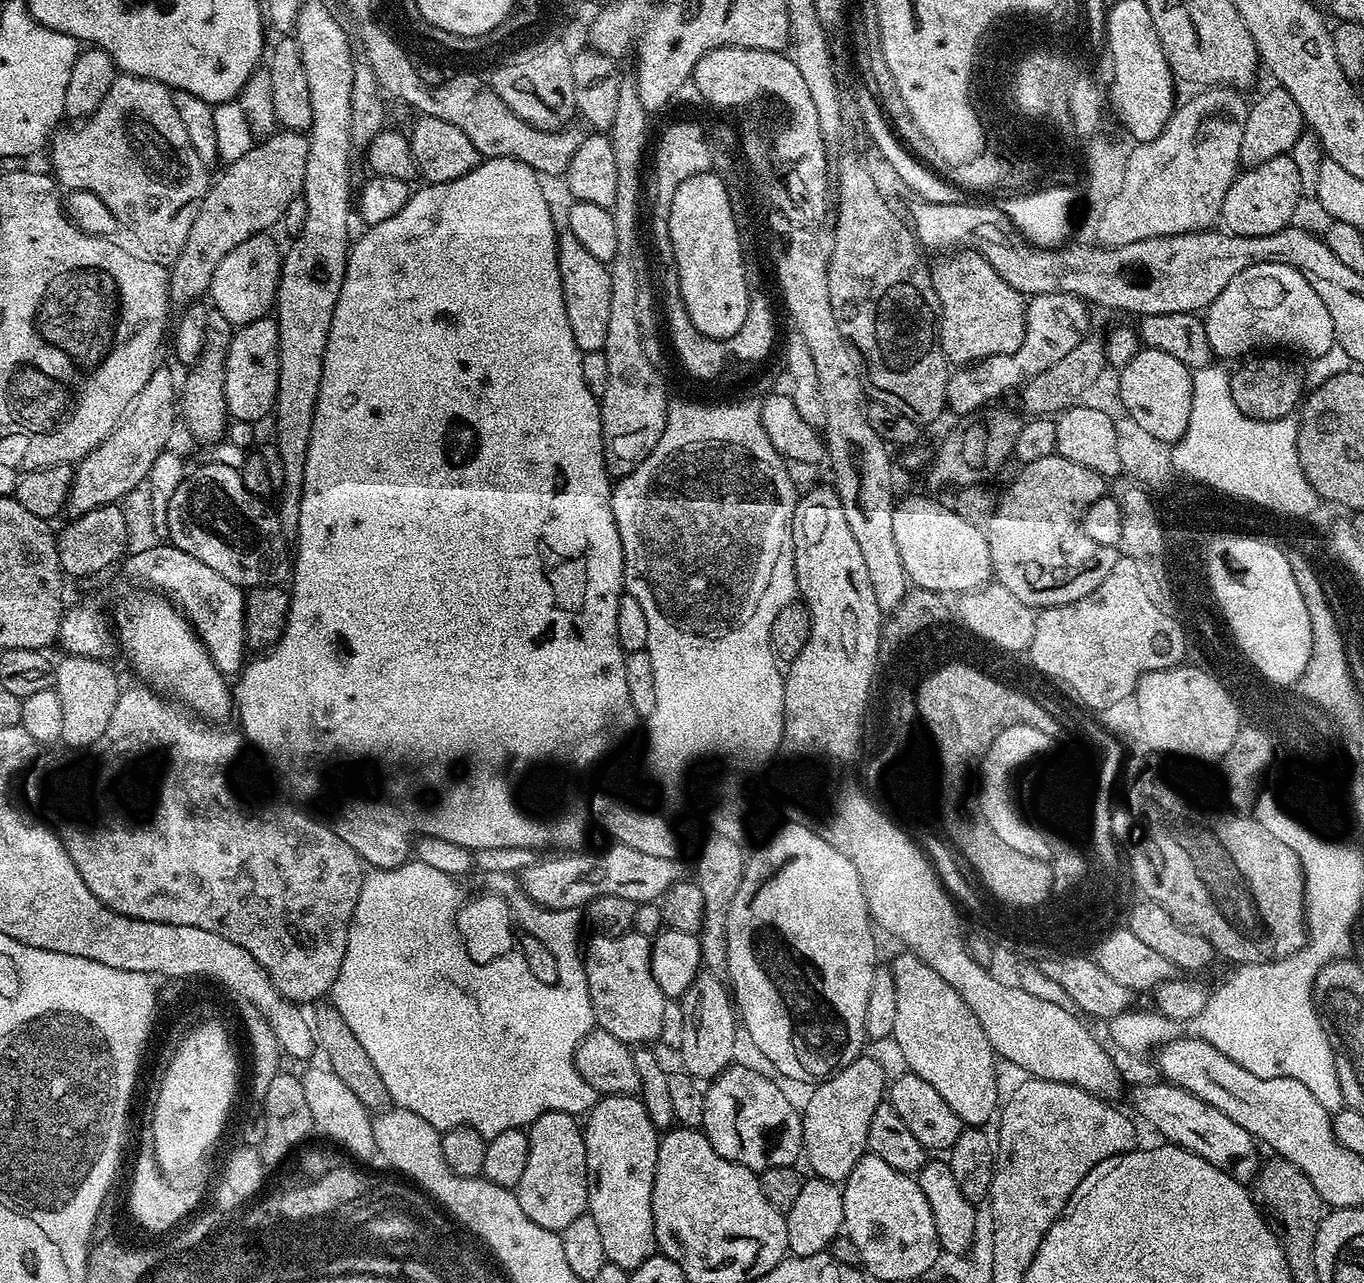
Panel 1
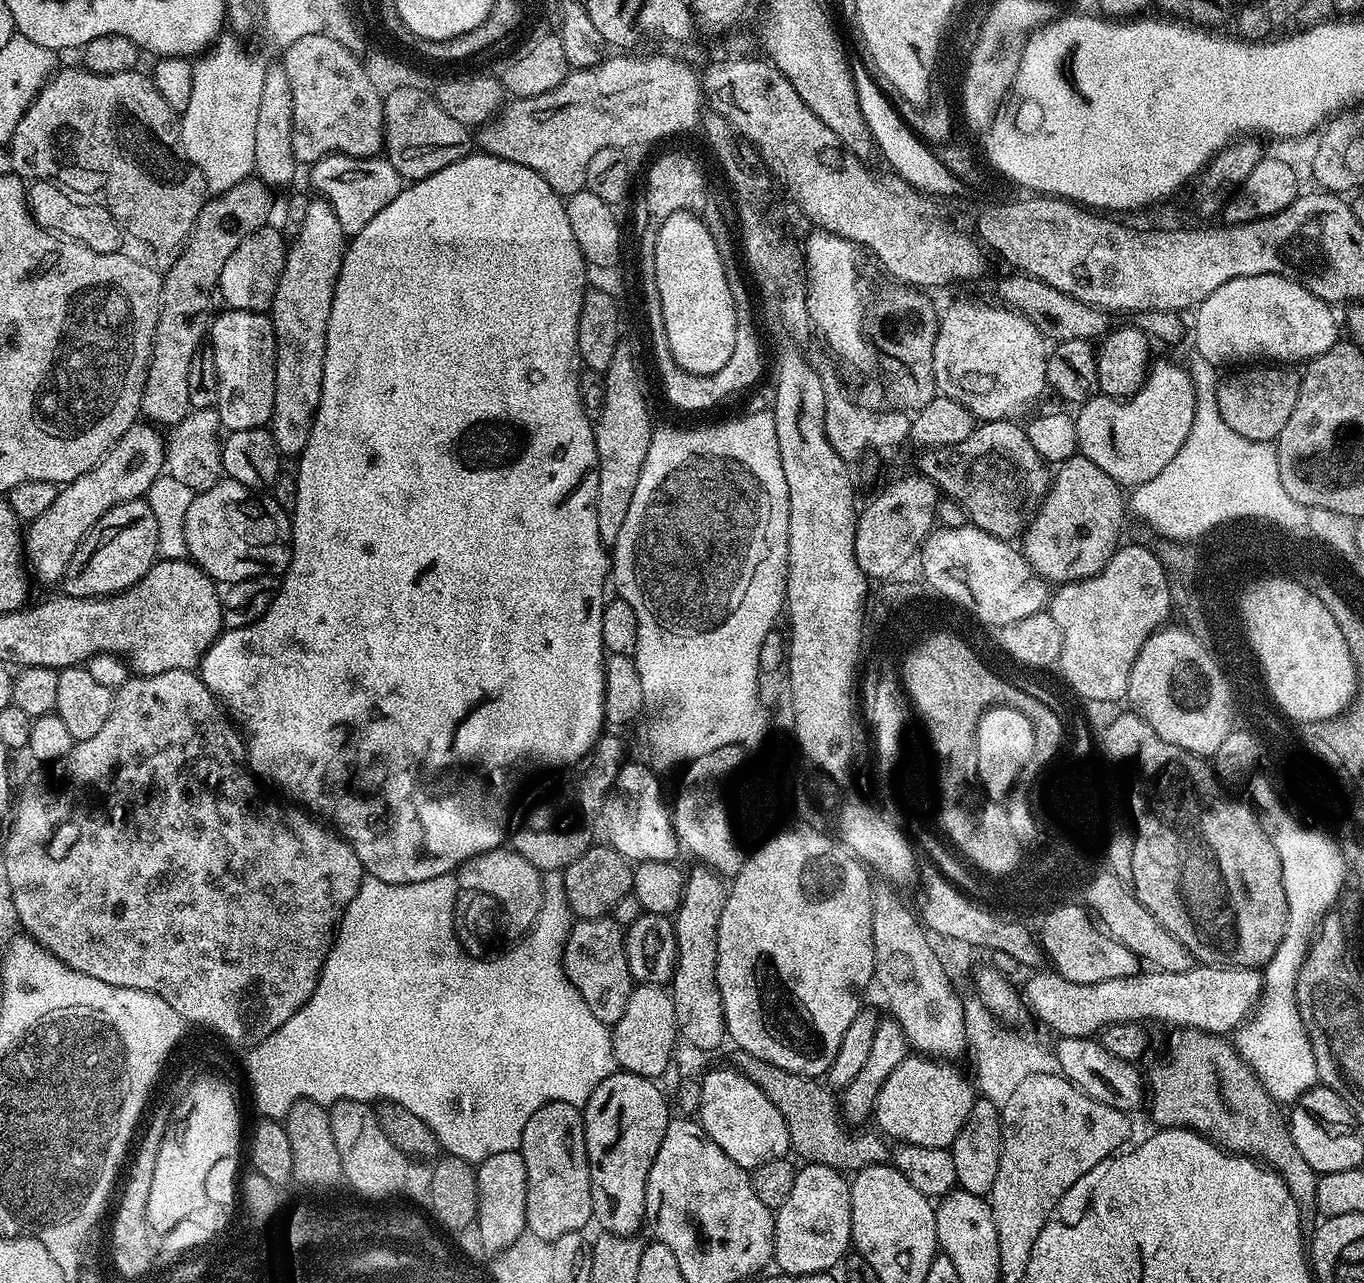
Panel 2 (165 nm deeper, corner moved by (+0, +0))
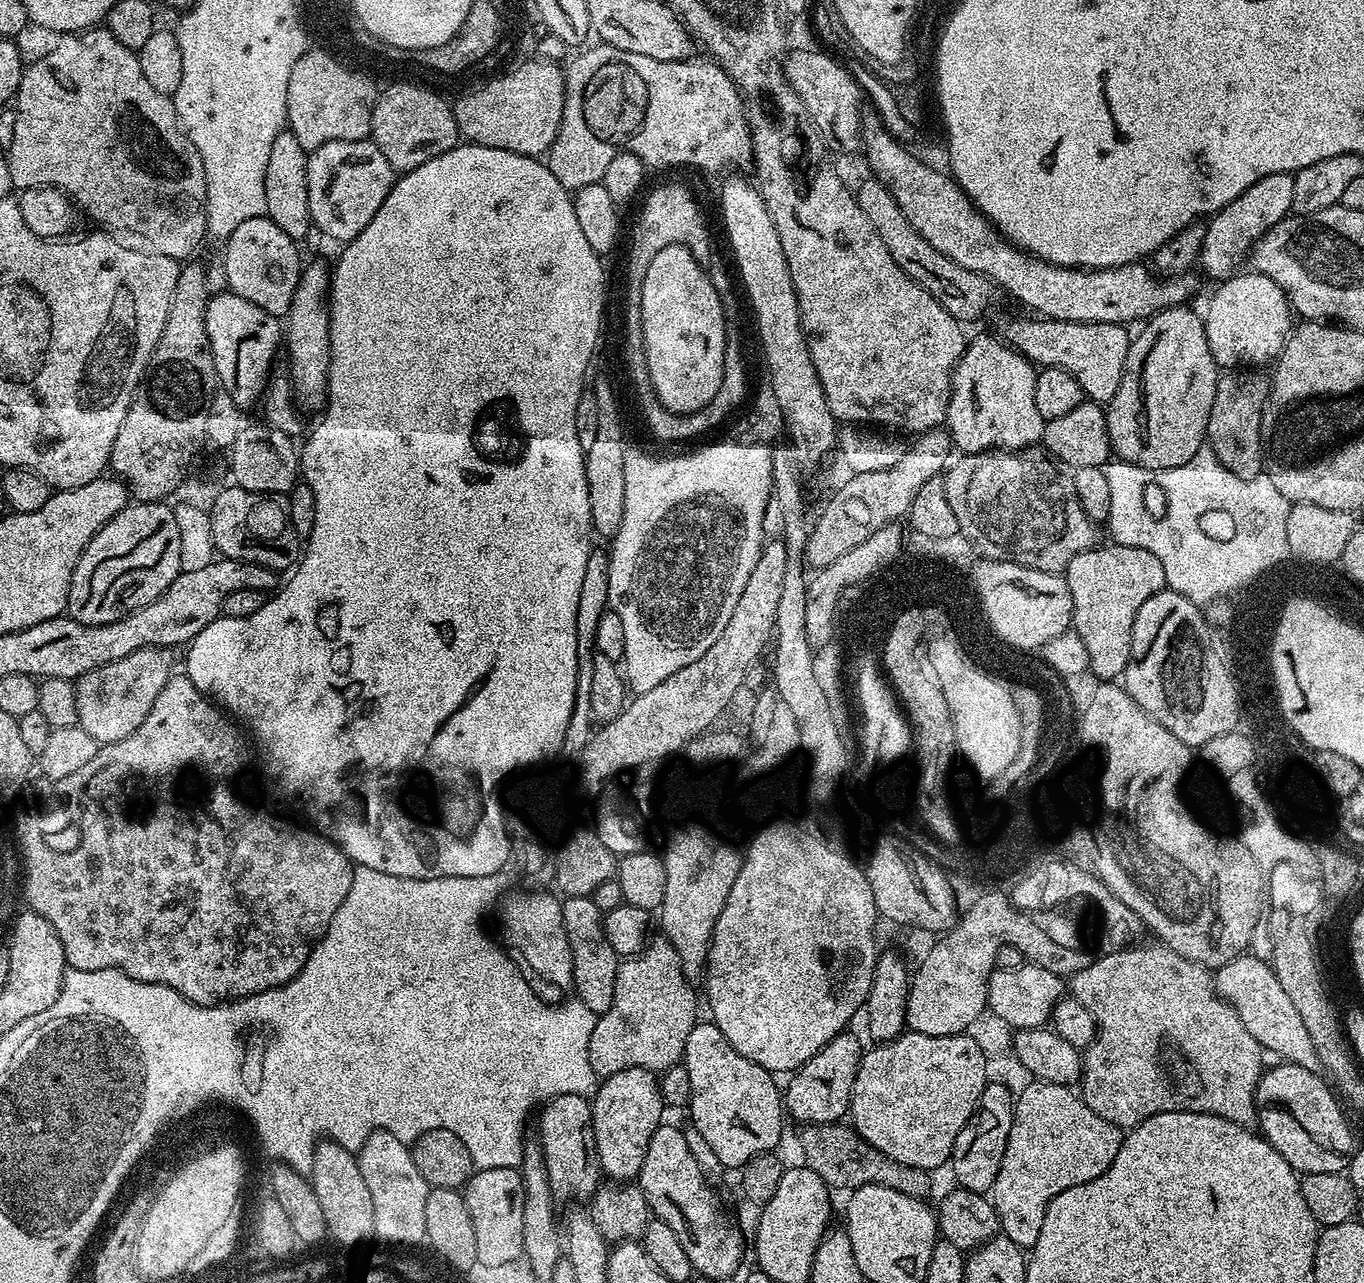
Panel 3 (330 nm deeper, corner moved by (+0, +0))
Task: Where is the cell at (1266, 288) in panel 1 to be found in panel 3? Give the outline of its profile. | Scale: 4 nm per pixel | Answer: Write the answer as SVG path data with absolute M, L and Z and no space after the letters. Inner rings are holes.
M1251 270L1245 271L1245 276L1241 274L1233 274L1228 277L1227 280L1223 281L1219 285L1220 288L1212 296L1212 301L1208 304L1208 312L1203 313L1204 317L1204 329L1206 330L1206 338L1208 339L1208 345L1210 346L1210 354L1216 359L1217 365L1224 370L1236 370L1241 366L1264 366L1267 362L1275 361L1276 357L1279 356L1280 352L1284 349L1284 341L1288 339L1293 327L1294 327L1294 313L1288 303L1288 299L1284 297L1284 291L1280 289L1276 283L1270 278L1266 278L1260 272L1253 272Z

